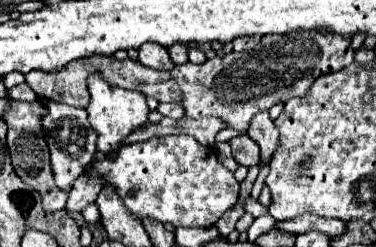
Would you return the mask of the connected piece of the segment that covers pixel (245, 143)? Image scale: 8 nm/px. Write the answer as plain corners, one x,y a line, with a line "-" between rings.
241,135
241,137
231,139
229,143
231,143
231,149
233,149
233,157
235,157
235,161
239,165
245,165
245,167
259,165
259,161
261,161
259,145
251,137

